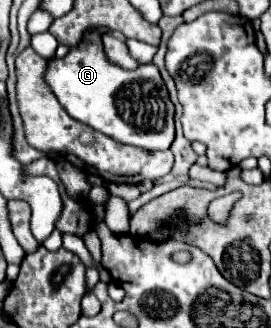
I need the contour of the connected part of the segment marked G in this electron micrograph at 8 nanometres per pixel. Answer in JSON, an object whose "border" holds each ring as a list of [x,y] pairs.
{"border":[[[88,29],[82,35],[82,43],[76,47],[70,47],[66,57],[52,59],[50,67],[46,71],[46,83],[50,85],[52,93],[60,101],[60,105],[66,109],[70,117],[74,117],[80,123],[88,123],[92,129],[120,141],[126,145],[134,145],[148,151],[166,151],[170,149],[174,141],[174,105],[168,97],[168,89],[162,81],[162,75],[154,63],[138,65],[138,69],[128,71],[120,65],[112,63],[102,45],[102,35],[98,29]]]}

